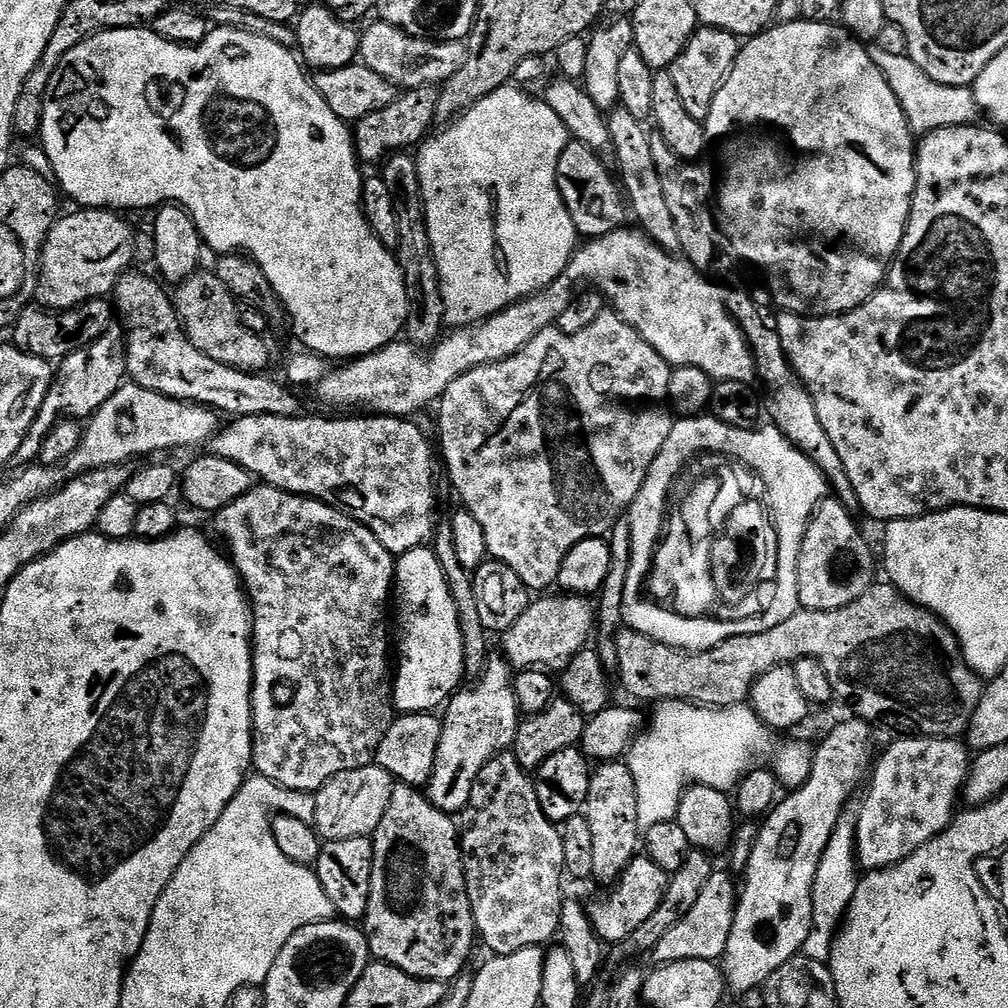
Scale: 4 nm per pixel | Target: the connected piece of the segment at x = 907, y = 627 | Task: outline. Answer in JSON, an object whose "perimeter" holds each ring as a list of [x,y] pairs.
{"perimeter":[[[877,582],[873,584],[869,592],[862,594],[862,598],[858,598],[858,602],[850,602],[850,606],[842,606],[842,610],[810,610],[809,608],[800,608],[794,614],[790,614],[790,618],[786,618],[786,622],[782,622],[770,630],[762,630],[762,634],[742,634],[734,638],[726,638],[718,646],[708,648],[704,652],[687,652],[684,648],[675,648],[669,644],[663,644],[627,626],[620,629],[617,635],[617,644],[618,654],[620,655],[618,680],[624,683],[625,690],[636,700],[652,700],[651,702],[686,700],[689,704],[698,704],[709,708],[734,708],[743,705],[751,697],[752,688],[758,682],[758,678],[762,678],[762,674],[766,674],[783,664],[795,665],[797,660],[812,656],[818,662],[822,662],[826,674],[830,674],[830,682],[834,686],[836,696],[839,699],[849,700],[850,703],[856,704],[855,715],[857,717],[869,722],[885,720],[890,727],[901,728],[901,733],[904,734],[942,736],[945,738],[963,737],[967,733],[968,727],[971,726],[973,720],[976,718],[976,712],[980,709],[986,687],[985,681],[979,673],[973,671],[964,660],[964,652],[960,648],[960,639],[957,638],[955,632],[940,617],[909,599],[908,596],[900,592],[895,584],[891,582]]]}

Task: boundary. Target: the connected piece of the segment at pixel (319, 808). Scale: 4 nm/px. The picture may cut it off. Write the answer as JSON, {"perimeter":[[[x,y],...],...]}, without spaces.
{"perimeter":[[[374,762],[367,768],[346,770],[330,778],[330,782],[326,782],[319,792],[315,793],[316,809],[313,810],[312,816],[310,815],[311,823],[320,835],[321,841],[371,837],[378,822],[382,822],[382,814],[386,814],[386,806],[390,806],[393,787],[392,776]]]}

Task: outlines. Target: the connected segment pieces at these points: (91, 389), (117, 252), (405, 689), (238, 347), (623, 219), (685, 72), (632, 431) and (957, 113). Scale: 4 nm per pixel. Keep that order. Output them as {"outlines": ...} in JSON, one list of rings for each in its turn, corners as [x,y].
{"outlines":[[[[123,327],[108,328],[102,338],[90,342],[82,350],[74,350],[74,354],[59,361],[54,376],[52,386],[31,423],[29,435],[22,446],[18,446],[14,457],[17,465],[27,466],[40,456],[42,442],[61,417],[66,415],[71,419],[89,419],[105,404],[106,399],[117,392],[128,376],[128,345]]],[[[84,208],[72,212],[69,216],[61,215],[52,225],[50,234],[40,252],[40,278],[36,282],[35,299],[45,308],[77,308],[87,300],[107,297],[113,291],[118,278],[133,267],[132,260],[137,259],[137,233],[123,220],[123,215],[103,208]]],[[[431,547],[415,548],[403,553],[396,562],[396,579],[394,581],[394,608],[400,611],[394,624],[400,627],[400,665],[394,668],[392,685],[392,703],[400,714],[409,712],[437,711],[436,707],[447,705],[454,693],[461,687],[464,675],[464,647],[462,646],[462,630],[458,622],[458,610],[454,606],[454,598],[450,594],[450,586],[446,582],[446,574],[442,574],[442,566],[438,562],[435,551]]],[[[197,270],[190,278],[183,280],[174,292],[176,312],[184,332],[214,362],[222,362],[231,368],[243,372],[263,373],[268,364],[267,339],[258,333],[252,333],[242,324],[239,317],[239,303],[226,286],[216,277],[215,272]]],[[[569,139],[568,145],[558,158],[558,190],[570,210],[577,233],[584,238],[595,238],[616,232],[625,227],[630,220],[630,209],[626,197],[609,165],[603,164],[581,140]]],[[[700,26],[690,38],[690,42],[686,42],[682,54],[678,54],[671,68],[667,69],[670,78],[674,78],[674,86],[686,105],[686,111],[694,118],[702,122],[707,120],[710,106],[714,102],[714,94],[718,94],[718,90],[730,74],[741,47],[741,37],[730,34],[726,30]]],[[[606,310],[598,314],[598,318],[590,322],[590,326],[574,334],[566,334],[559,326],[542,329],[513,356],[493,364],[483,364],[462,374],[462,378],[454,378],[454,382],[450,382],[450,386],[441,394],[438,401],[438,452],[442,457],[443,467],[444,464],[448,467],[452,488],[460,495],[460,500],[464,503],[461,505],[470,514],[474,514],[474,518],[478,518],[486,534],[489,557],[510,566],[510,570],[514,570],[514,574],[522,578],[529,590],[551,589],[548,587],[556,584],[558,570],[562,570],[566,554],[570,554],[570,550],[578,546],[578,542],[607,537],[613,526],[631,509],[646,482],[646,474],[650,474],[654,458],[658,458],[658,450],[662,450],[662,446],[666,446],[666,438],[670,438],[674,416],[670,411],[668,391],[673,371],[672,365],[664,361],[662,354],[658,354],[658,350],[654,350],[654,346],[650,346],[650,342],[646,342],[646,338],[642,338],[642,334],[638,334],[634,326],[625,322],[617,312]]],[[[873,47],[871,54],[886,82],[890,82],[890,90],[894,90],[913,133],[927,134],[943,128],[962,128],[975,121],[972,119],[978,116],[978,105],[976,93],[971,87],[959,88],[934,82],[909,55],[890,54],[878,47]]]]}

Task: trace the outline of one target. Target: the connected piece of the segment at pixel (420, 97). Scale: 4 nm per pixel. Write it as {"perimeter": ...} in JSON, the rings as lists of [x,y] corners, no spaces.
{"perimeter":[[[436,86],[409,88],[401,91],[390,106],[355,121],[354,143],[357,157],[365,165],[376,163],[379,165],[389,154],[397,150],[411,149],[411,144],[419,145],[433,131],[436,124],[439,97],[440,88]]]}

